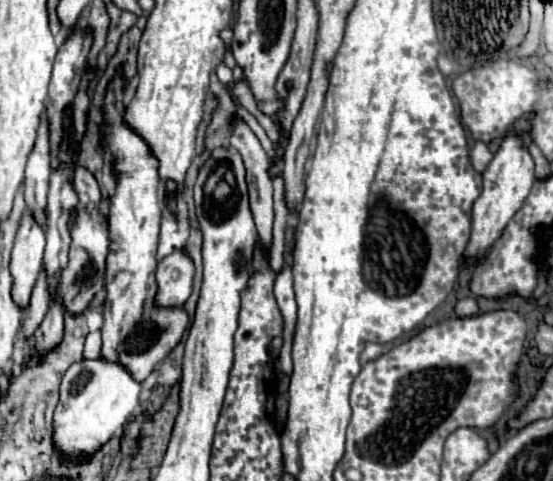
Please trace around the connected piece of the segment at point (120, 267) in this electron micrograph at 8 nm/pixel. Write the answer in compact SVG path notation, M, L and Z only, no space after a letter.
M120 77L108 87L104 143L112 151L112 167L116 175L116 195L110 199L110 255L106 269L106 299L102 325L102 351L106 361L120 361L136 381L144 381L152 369L178 345L188 327L188 315L180 307L156 305L156 247L162 219L158 203L158 161L144 143L122 121L124 83Z

